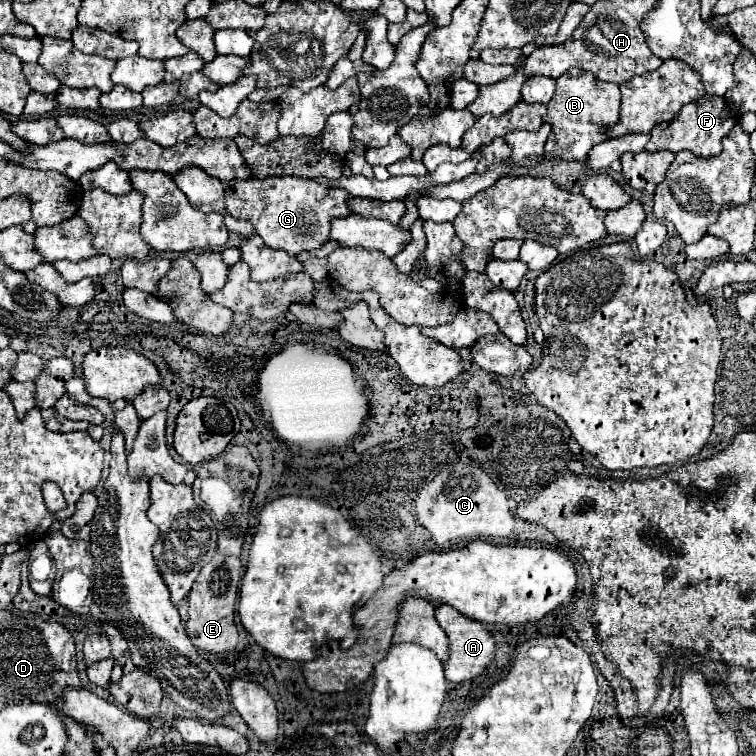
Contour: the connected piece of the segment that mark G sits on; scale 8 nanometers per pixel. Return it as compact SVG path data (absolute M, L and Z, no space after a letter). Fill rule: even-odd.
M280 176L280 178L250 178L250 180L234 180L234 182L226 182L226 206L228 212L238 218L238 220L248 220L254 228L256 234L262 236L264 244L268 248L276 248L276 250L286 250L288 254L298 254L302 250L316 250L318 246L322 246L324 242L328 242L328 232L330 232L330 220L334 216L344 218L346 214L350 214L348 206L346 206L346 190L342 188L328 188L322 186L314 180L304 180L304 178L296 178L296 176Z

